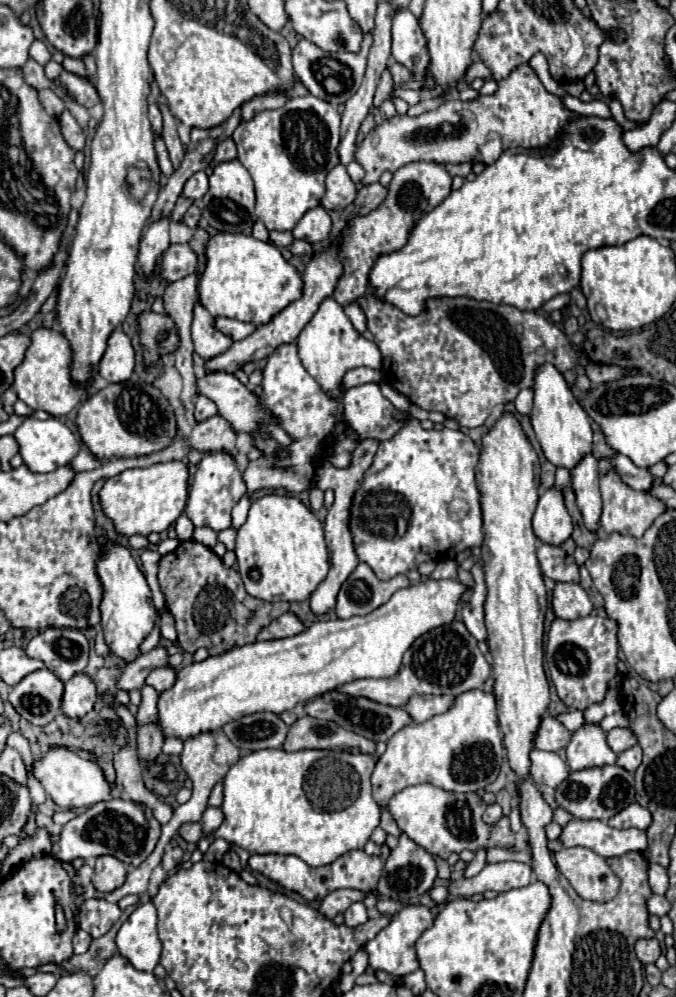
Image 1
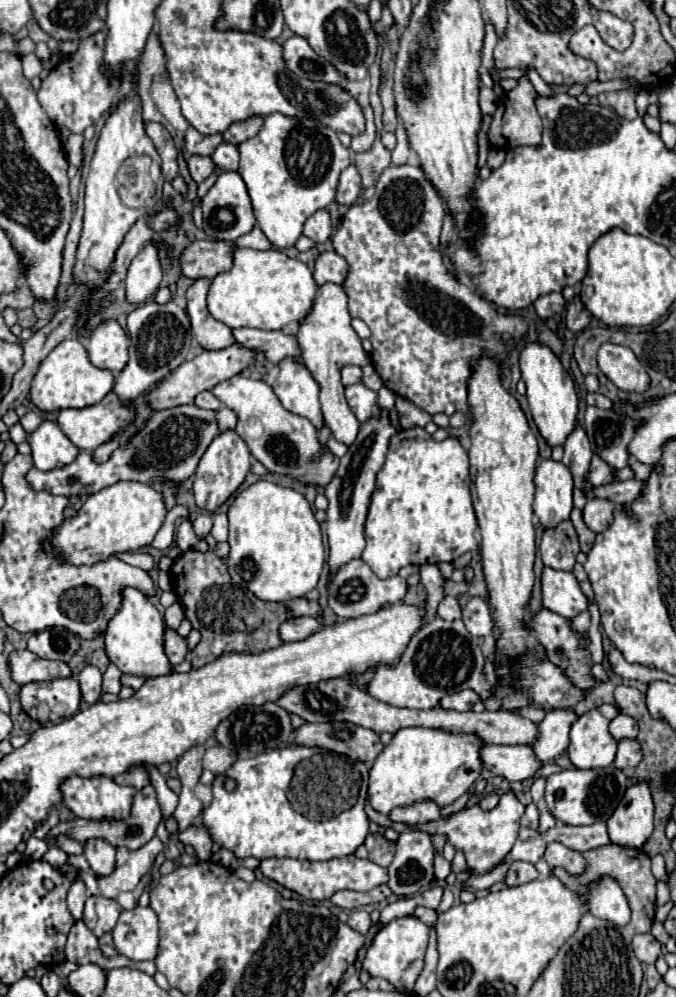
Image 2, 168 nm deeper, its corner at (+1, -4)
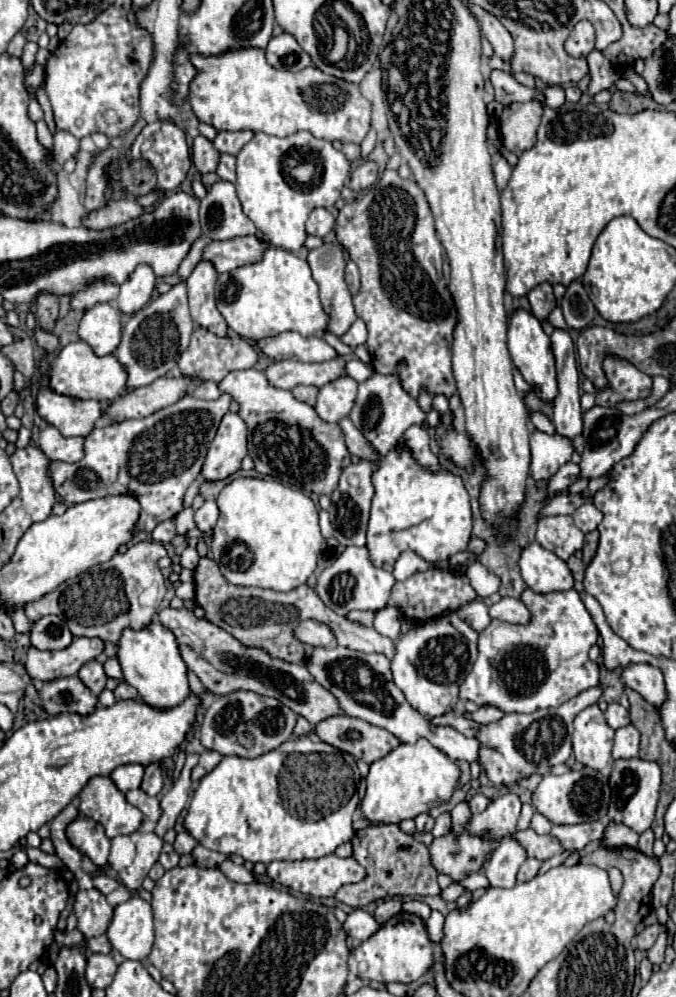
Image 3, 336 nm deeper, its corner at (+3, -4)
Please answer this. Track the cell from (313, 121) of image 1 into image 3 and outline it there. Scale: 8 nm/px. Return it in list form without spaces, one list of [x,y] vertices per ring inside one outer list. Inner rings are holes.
[[[255,132],[253,140],[243,146],[243,150],[237,154],[237,196],[241,200],[243,212],[249,216],[249,220],[267,236],[267,240],[277,246],[285,248],[289,252],[297,252],[307,234],[305,234],[305,222],[309,218],[309,212],[313,208],[333,208],[335,202],[341,196],[341,188],[351,172],[351,162],[341,150],[335,150],[329,140],[319,140],[311,132],[295,132],[293,136],[277,138],[269,136],[265,132]]]

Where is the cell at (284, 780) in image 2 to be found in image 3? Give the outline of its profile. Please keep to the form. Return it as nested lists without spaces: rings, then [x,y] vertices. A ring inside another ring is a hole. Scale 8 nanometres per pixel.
[[[311,738],[287,740],[281,748],[257,758],[225,756],[215,770],[201,778],[199,788],[193,792],[185,828],[205,848],[221,854],[237,854],[253,864],[321,858],[333,854],[337,846],[351,842],[355,836],[353,812],[359,802],[359,798],[353,798],[355,792],[357,778],[345,762],[343,752],[325,742],[313,742]]]

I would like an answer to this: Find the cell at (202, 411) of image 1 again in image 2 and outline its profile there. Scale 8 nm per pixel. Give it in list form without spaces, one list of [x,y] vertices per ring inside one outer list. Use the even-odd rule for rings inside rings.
[[[205,390],[205,392],[199,392],[197,396],[195,396],[195,404],[199,406],[199,408],[207,408],[207,410],[219,410],[221,408],[221,402],[213,396],[213,392],[209,392],[209,390]]]

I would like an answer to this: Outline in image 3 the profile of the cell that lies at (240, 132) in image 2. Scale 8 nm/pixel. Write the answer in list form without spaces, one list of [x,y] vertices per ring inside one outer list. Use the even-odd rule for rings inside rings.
[[[239,130],[239,132],[217,132],[217,138],[213,140],[213,146],[219,152],[227,154],[239,154],[239,150],[253,138],[251,130]]]

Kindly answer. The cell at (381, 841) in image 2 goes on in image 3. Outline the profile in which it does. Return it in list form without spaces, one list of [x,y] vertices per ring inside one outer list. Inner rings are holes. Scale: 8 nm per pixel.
[[[397,824],[357,830],[351,844],[353,844],[353,858],[367,868],[367,878],[359,884],[341,886],[335,894],[335,900],[353,908],[361,908],[365,904],[389,896],[429,896],[441,892],[437,884],[437,870],[429,860],[429,848],[423,842],[415,840],[413,836],[403,834]]]

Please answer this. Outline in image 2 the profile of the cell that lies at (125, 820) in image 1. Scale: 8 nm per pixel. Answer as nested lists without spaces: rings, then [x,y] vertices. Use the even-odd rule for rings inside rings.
[[[149,784],[145,786],[143,790],[139,790],[133,798],[133,808],[131,808],[131,816],[127,820],[103,820],[103,822],[93,822],[93,820],[69,820],[69,822],[59,822],[55,824],[45,838],[55,838],[57,834],[65,834],[81,844],[85,844],[89,838],[103,838],[107,840],[111,846],[125,846],[129,850],[137,850],[141,846],[145,846],[157,832],[157,826],[161,822],[161,808],[159,808],[159,802],[157,802],[157,794],[155,794],[155,788]]]

